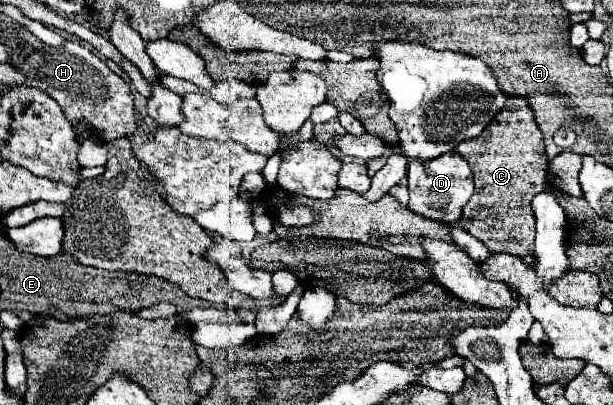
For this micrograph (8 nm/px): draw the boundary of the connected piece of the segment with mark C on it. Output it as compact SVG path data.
M510 96L506 104L518 106L504 106L480 136L466 140L454 150L470 164L476 186L474 196L464 206L460 226L478 238L492 254L506 252L518 258L534 258L536 228L530 202L538 192L544 190L548 156L544 154L546 148L542 132L534 120L528 100Z

